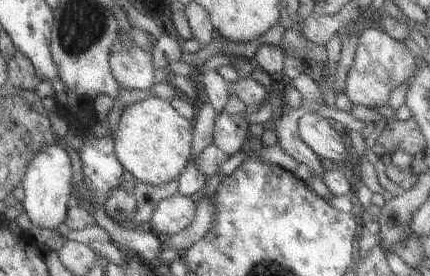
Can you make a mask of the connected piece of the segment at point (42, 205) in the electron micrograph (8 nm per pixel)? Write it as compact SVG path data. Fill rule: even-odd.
M61 144L47 146L41 150L27 170L23 186L26 192L25 210L32 220L35 230L58 229L66 225L70 211L70 200L74 194L74 164L70 152Z

